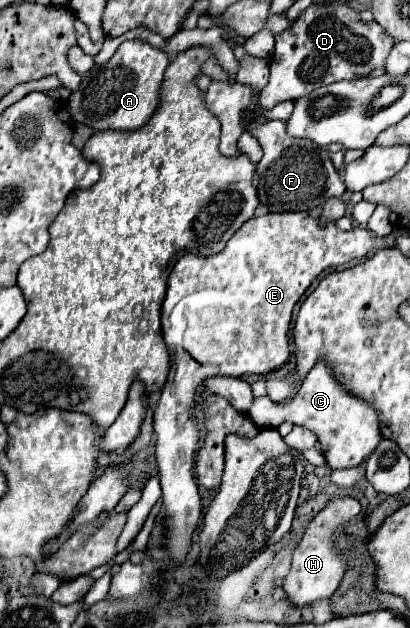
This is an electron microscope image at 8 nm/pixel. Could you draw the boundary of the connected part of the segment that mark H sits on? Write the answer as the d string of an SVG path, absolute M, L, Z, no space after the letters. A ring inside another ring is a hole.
M333 496L325 504L325 508L311 520L299 546L293 550L291 572L287 574L287 578L283 582L283 590L287 592L287 598L295 606L305 606L319 598L331 598L331 594L337 590L337 586L345 574L345 568L347 568L347 558L345 558L345 554L341 554L335 548L335 544L331 542L331 534L339 526L345 526L353 516L357 516L359 510L361 510L361 504L357 500L353 504L335 504L335 496Z

